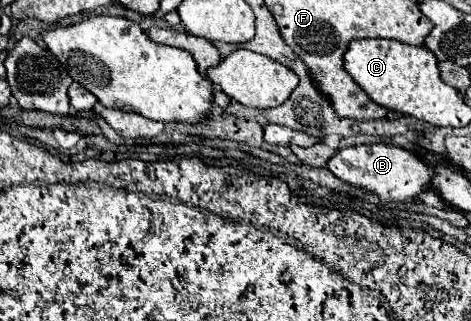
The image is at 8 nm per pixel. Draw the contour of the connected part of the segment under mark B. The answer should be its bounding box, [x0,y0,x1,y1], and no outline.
[328,144,436,204]

